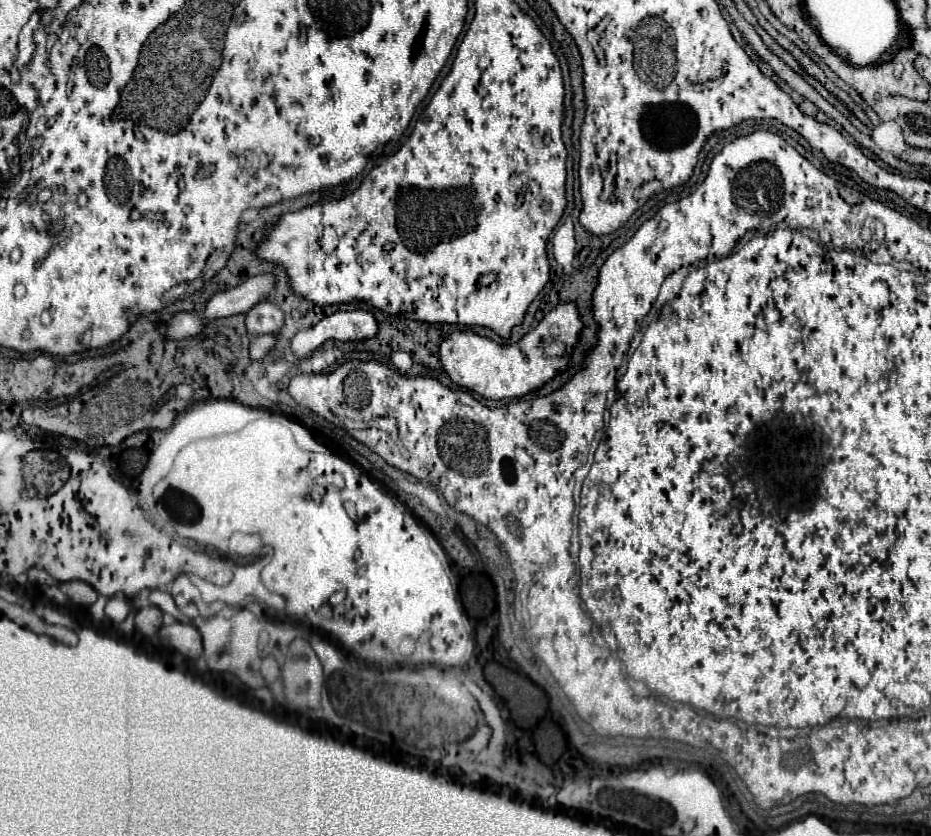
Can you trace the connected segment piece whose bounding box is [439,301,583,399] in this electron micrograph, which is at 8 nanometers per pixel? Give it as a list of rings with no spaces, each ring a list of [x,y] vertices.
[[[559,303],[553,311],[549,311],[537,327],[533,327],[521,341],[511,345],[499,345],[487,337],[479,337],[473,331],[457,331],[449,339],[441,343],[439,357],[449,373],[451,381],[459,387],[471,389],[485,399],[515,399],[527,393],[537,391],[545,383],[549,383],[557,373],[569,369],[567,357],[547,357],[545,349],[553,341],[563,341],[567,347],[575,347],[579,343],[579,333],[583,329],[583,321],[575,303]]]

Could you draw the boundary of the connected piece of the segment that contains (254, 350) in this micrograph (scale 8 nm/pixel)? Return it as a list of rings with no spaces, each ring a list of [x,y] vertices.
[[[259,335],[257,339],[251,341],[251,359],[259,361],[271,347],[275,345],[275,335]]]

